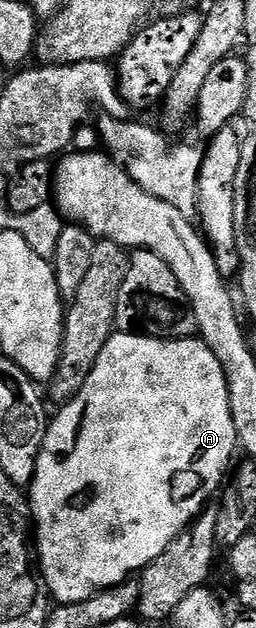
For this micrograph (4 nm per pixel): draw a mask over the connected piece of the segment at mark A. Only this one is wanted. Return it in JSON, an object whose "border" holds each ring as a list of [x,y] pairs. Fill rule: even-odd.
{"border":[[[116,331],[109,342],[105,342],[105,350],[101,350],[85,386],[81,386],[74,398],[68,400],[58,411],[48,423],[39,457],[35,460],[35,476],[29,485],[29,503],[33,532],[37,537],[37,564],[43,573],[43,579],[47,581],[48,593],[59,604],[76,604],[132,579],[144,568],[148,568],[157,557],[165,554],[169,542],[176,540],[187,529],[187,525],[208,507],[207,499],[215,491],[215,495],[220,491],[225,480],[223,471],[232,467],[231,455],[237,452],[237,441],[233,414],[229,410],[229,390],[225,374],[221,370],[221,362],[213,358],[213,350],[209,350],[209,346],[205,346],[198,338],[161,340],[154,336]]]}

